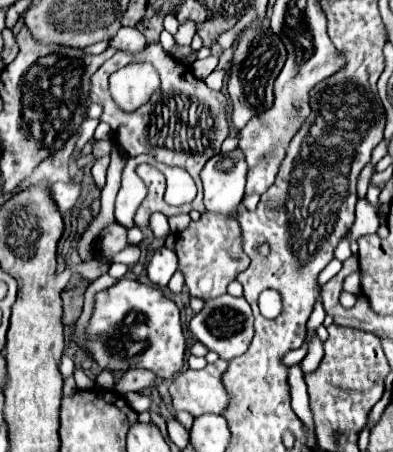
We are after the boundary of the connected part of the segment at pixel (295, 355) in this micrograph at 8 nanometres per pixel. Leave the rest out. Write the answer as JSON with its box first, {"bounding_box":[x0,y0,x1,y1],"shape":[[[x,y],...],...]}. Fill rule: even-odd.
{"bounding_box":[282,335,310,365],"shape":[[[306,335],[306,339],[304,339],[304,343],[302,343],[302,347],[300,349],[296,349],[296,351],[290,351],[282,361],[284,361],[284,365],[296,365],[296,363],[300,363],[304,357],[306,357],[306,353],[308,353],[308,337],[310,335]]]}

